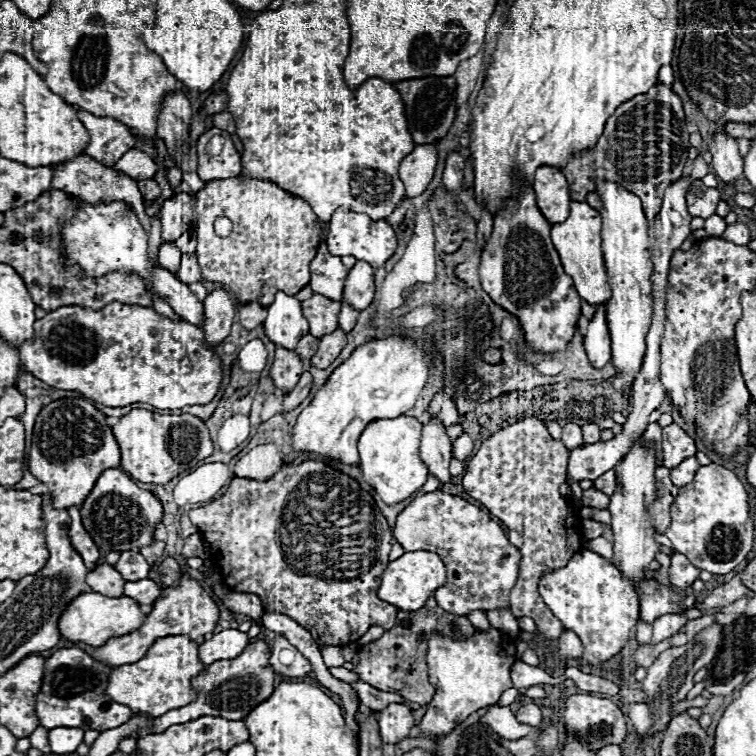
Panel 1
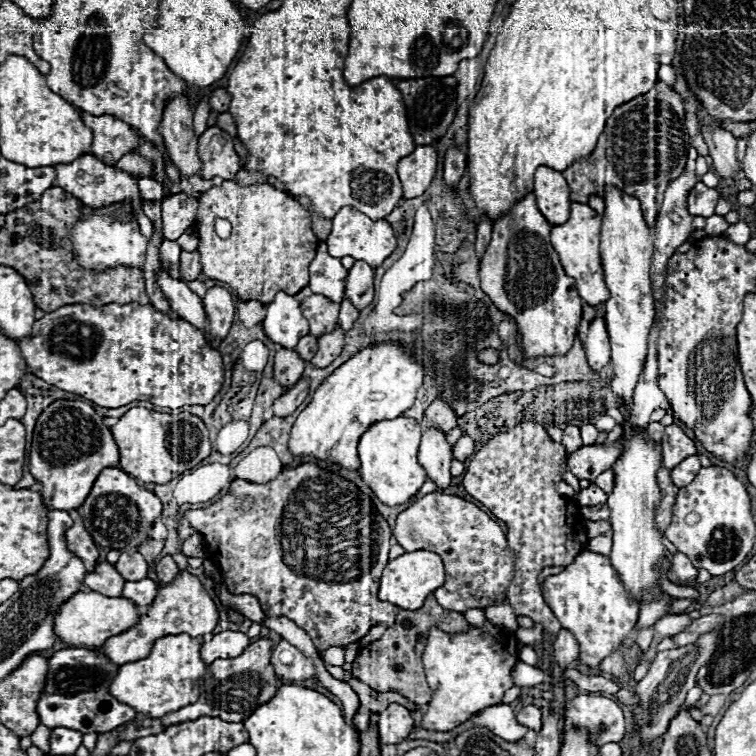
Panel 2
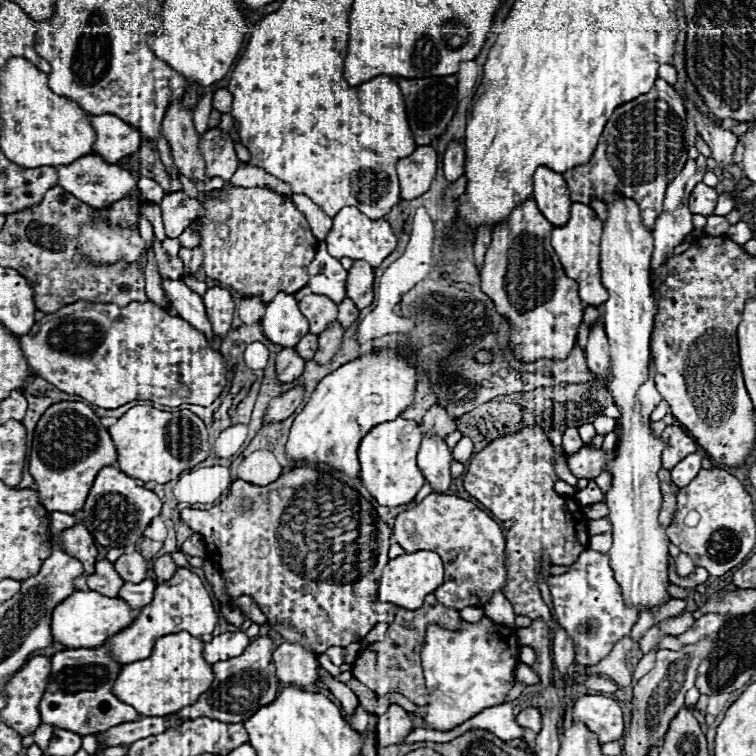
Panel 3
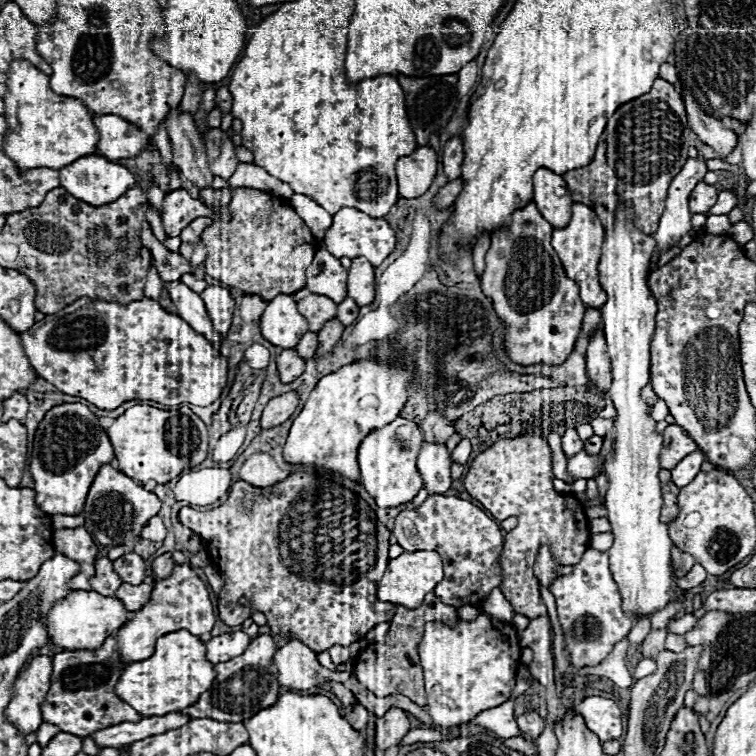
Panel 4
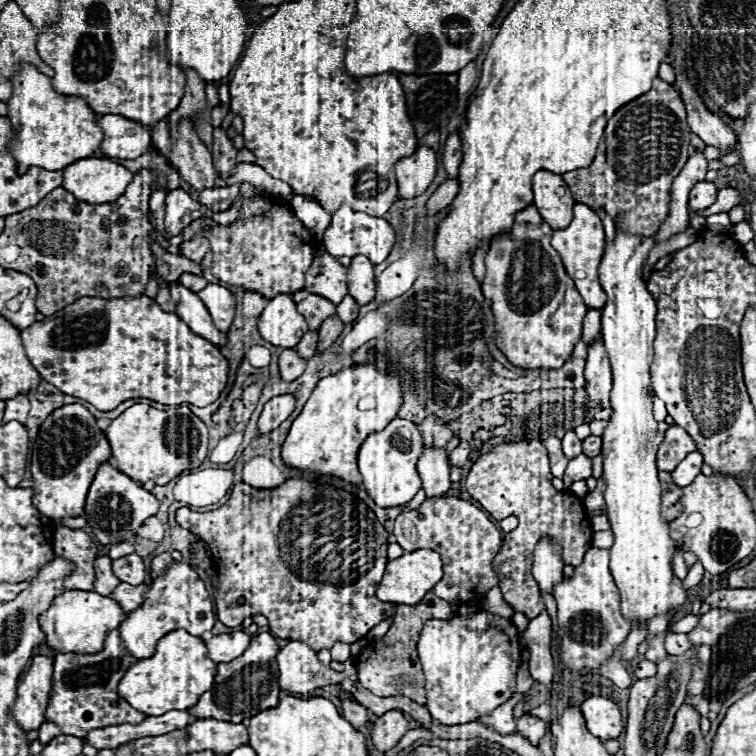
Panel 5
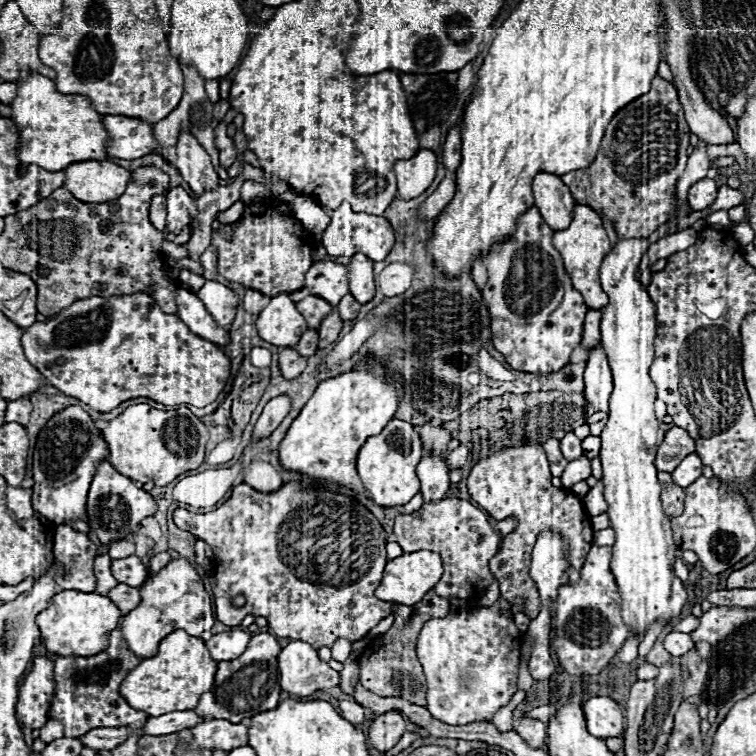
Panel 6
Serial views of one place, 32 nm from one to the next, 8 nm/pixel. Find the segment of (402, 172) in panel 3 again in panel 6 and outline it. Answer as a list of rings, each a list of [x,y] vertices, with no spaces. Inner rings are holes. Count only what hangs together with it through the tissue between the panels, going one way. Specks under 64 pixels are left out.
[[[420,148],[408,160],[396,160],[394,172],[398,178],[398,198],[412,200],[420,196],[436,176],[436,156],[432,150]]]

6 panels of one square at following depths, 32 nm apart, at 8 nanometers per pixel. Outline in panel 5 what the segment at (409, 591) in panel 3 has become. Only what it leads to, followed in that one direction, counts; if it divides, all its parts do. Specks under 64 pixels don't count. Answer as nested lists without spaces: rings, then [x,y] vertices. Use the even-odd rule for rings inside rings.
[[[416,550],[416,552],[404,552],[400,558],[390,560],[384,572],[384,578],[376,590],[376,596],[382,602],[394,602],[394,604],[406,604],[416,606],[442,578],[442,560],[440,554],[434,550]]]

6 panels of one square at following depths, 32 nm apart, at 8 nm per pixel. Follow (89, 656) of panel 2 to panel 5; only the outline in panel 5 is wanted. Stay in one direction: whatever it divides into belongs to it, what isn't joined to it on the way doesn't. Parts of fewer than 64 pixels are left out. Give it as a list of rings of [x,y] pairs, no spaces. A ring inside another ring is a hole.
[[[112,630],[106,638],[104,650],[96,654],[56,654],[52,694],[46,708],[46,720],[62,726],[64,734],[74,734],[84,738],[90,730],[120,726],[122,722],[142,722],[146,714],[134,710],[124,698],[118,696],[118,682],[124,678],[126,670],[138,662],[122,646],[120,632]]]

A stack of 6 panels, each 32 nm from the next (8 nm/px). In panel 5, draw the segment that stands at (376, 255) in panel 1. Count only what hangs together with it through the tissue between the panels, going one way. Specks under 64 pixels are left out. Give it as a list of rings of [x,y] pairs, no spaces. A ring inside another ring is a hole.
[[[340,206],[334,214],[332,214],[332,222],[324,232],[324,248],[328,254],[332,254],[334,258],[340,256],[348,256],[354,258],[358,254],[364,254],[372,264],[380,264],[386,260],[386,256],[390,254],[396,238],[394,238],[394,230],[392,226],[384,220],[384,218],[376,218],[376,216],[368,216],[364,212],[354,212],[350,206]]]

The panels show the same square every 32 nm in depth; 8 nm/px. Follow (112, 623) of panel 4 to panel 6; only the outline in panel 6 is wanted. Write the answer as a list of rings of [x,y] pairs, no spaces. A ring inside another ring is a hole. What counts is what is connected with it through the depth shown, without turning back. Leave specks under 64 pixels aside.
[[[62,590],[50,598],[46,610],[38,614],[36,622],[42,630],[42,644],[48,652],[58,656],[94,656],[108,646],[110,632],[118,628],[122,614],[108,596],[94,592]]]

